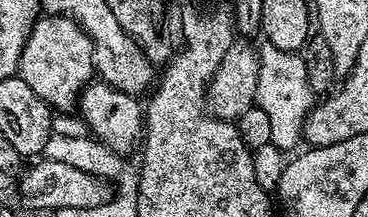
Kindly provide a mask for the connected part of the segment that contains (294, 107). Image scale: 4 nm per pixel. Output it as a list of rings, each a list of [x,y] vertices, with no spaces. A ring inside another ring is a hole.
[[[268,41],[260,44],[258,53],[260,71],[255,103],[270,116],[272,144],[285,153],[296,150],[304,138],[305,121],[315,103],[315,94],[307,83],[305,60],[298,52],[281,50]]]

